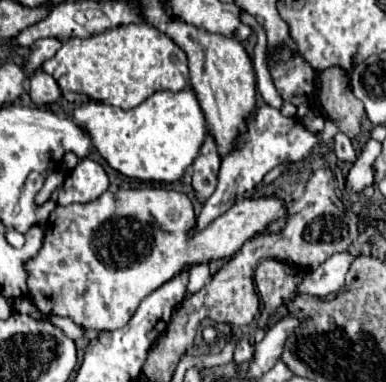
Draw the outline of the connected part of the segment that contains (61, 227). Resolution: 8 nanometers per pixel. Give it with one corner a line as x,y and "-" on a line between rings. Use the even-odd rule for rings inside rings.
141,188
141,190
107,190
95,202
57,206
45,228
45,242
37,256
25,262
27,272
27,296
43,314
61,314
71,318
83,330
117,330
131,320
139,302
175,278
183,270
191,270
199,264
209,264
221,258
233,256
247,240
259,232
277,232
283,226
285,208
279,198
257,198
237,200
231,210
215,218
207,228
197,230
193,236
187,232
197,228
197,216
193,204
181,192
163,188

